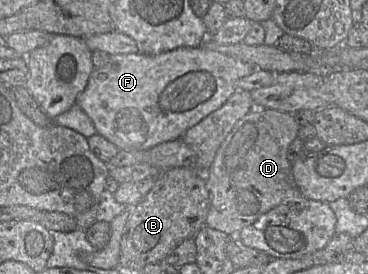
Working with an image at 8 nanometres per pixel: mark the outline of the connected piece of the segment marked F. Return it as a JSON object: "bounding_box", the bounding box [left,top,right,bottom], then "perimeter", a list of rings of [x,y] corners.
{"bounding_box":[76,46,257,151],"perimeter":[[[201,46],[179,47],[157,55],[145,55],[141,53],[110,55],[110,59],[104,67],[93,70],[89,77],[86,88],[76,98],[76,104],[79,105],[79,107],[92,120],[97,133],[103,138],[106,138],[108,141],[113,143],[119,149],[119,151],[147,151],[163,142],[168,142],[182,138],[189,129],[193,128],[208,115],[221,108],[237,90],[237,82],[241,78],[251,75],[256,70],[257,67],[253,64],[243,62],[239,59],[232,58],[217,51],[202,48]]]}

